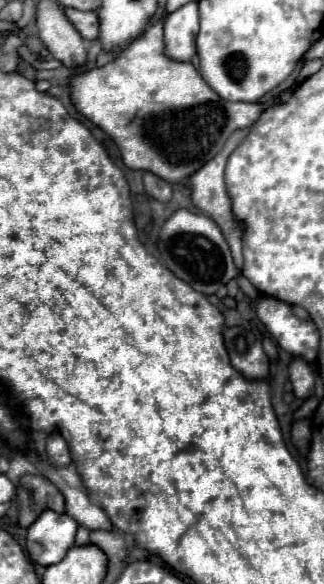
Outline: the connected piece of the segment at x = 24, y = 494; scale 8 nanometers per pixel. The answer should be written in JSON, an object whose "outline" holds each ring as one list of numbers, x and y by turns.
{"outline":[[23,476,17,486,17,508,19,508,19,526,27,528,37,520,43,510,65,512,63,494,43,476]]}

